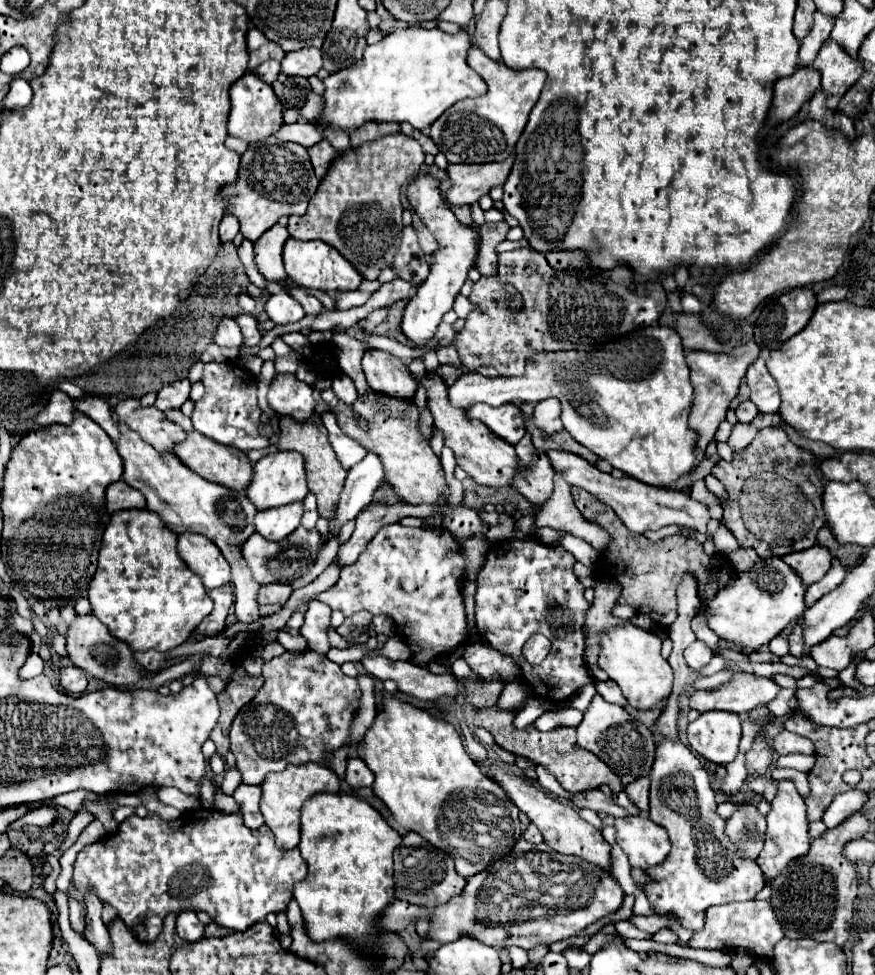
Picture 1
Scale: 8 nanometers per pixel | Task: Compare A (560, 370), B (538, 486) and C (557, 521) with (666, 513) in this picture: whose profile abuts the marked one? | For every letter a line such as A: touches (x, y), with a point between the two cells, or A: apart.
A: touches (645, 483)
B: touches (550, 462)
C: touches (563, 478)

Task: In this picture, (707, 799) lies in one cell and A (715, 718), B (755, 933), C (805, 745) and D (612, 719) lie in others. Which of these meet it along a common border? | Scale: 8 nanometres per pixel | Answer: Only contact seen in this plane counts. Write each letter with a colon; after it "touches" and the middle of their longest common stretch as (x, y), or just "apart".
A: touches (692, 750)
B: touches (720, 904)
C: apart
D: touches (654, 759)

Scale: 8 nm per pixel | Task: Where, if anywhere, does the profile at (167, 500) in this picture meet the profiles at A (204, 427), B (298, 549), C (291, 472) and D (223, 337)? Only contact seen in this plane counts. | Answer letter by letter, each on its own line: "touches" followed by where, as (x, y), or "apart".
A: apart
B: touches (246, 561)
C: touches (250, 501)
D: apart

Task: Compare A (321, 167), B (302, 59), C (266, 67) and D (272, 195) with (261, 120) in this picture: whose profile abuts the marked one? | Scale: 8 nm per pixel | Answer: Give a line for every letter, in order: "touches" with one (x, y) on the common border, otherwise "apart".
A: apart
B: apart
C: touches (261, 78)
D: touches (262, 139)

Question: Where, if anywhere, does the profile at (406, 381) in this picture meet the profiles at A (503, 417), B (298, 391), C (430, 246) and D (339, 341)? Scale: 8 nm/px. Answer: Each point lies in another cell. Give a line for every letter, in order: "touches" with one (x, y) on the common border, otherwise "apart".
A: apart
B: apart
C: apart
D: touches (364, 373)

